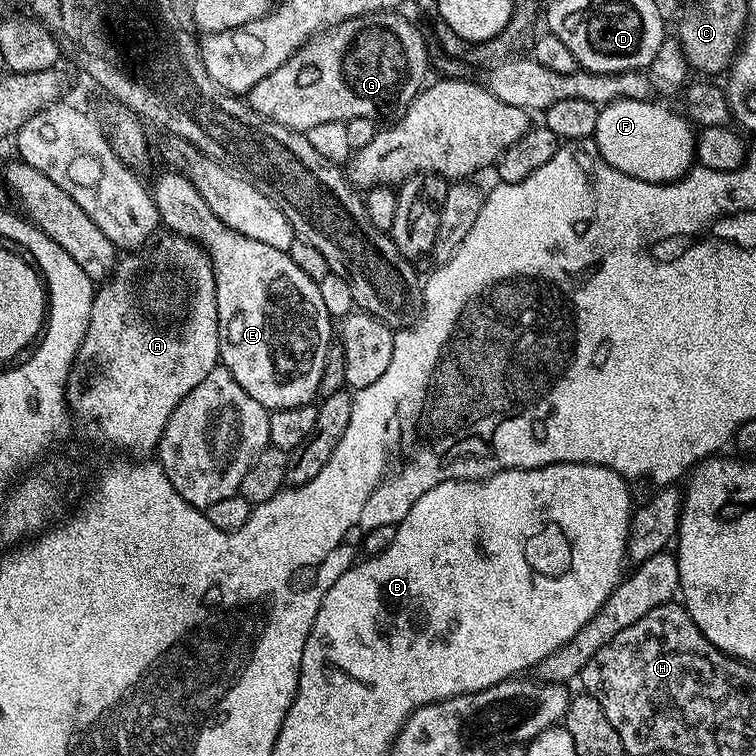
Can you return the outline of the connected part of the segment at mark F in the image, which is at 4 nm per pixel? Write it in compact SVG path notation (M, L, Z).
M651 99L619 100L603 105L598 114L594 139L602 158L610 166L614 166L614 170L622 170L622 174L630 174L630 178L642 178L642 182L673 184L675 180L683 180L684 175L694 167L697 133L679 111L671 112L660 104L652 103Z

